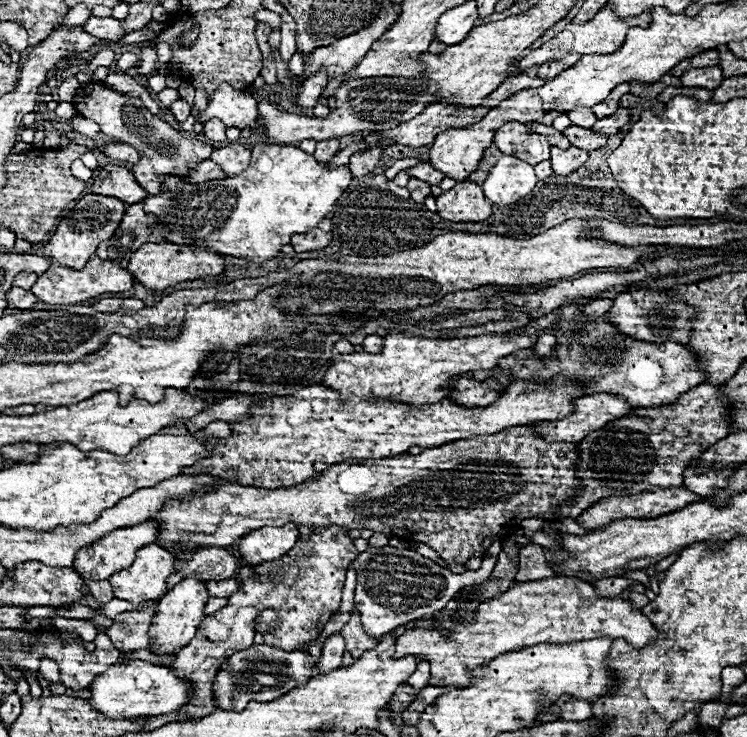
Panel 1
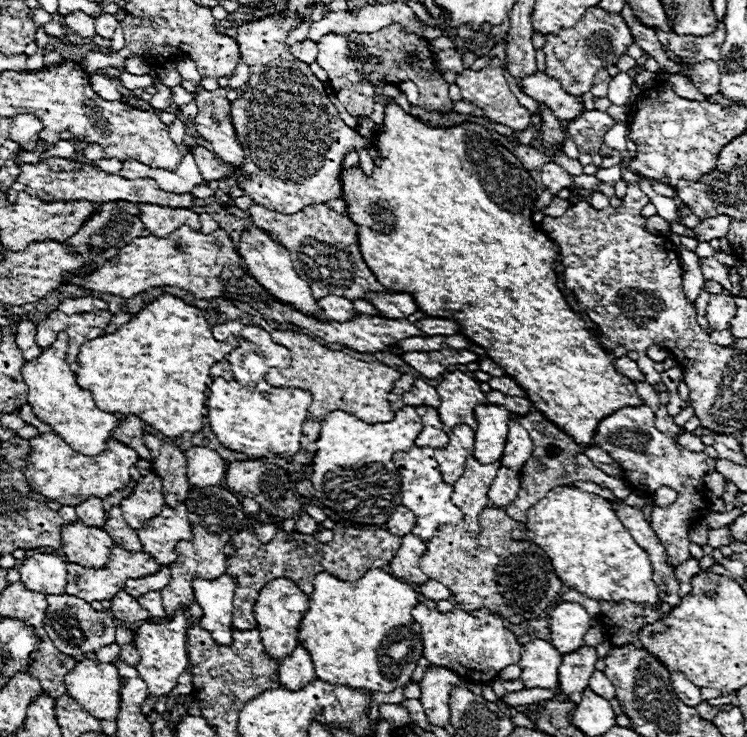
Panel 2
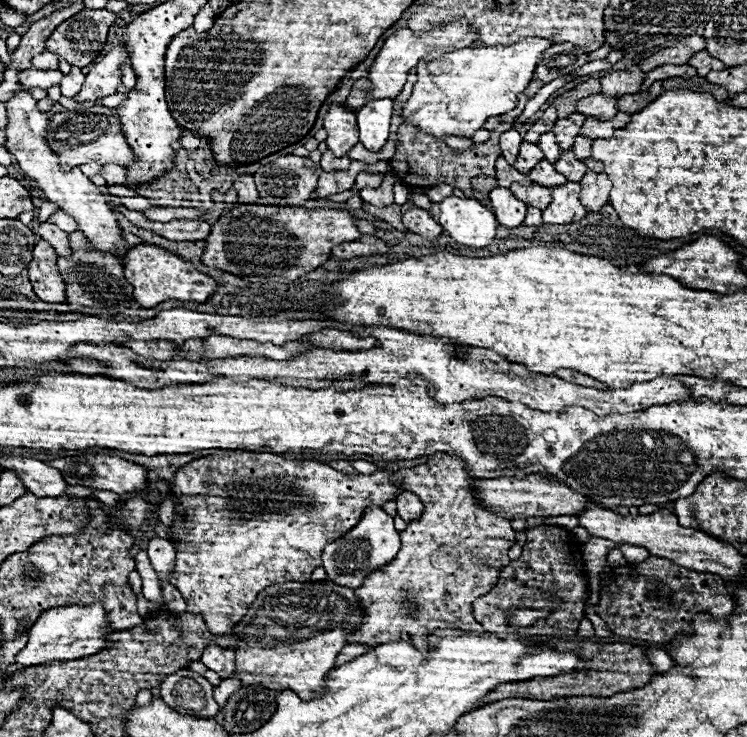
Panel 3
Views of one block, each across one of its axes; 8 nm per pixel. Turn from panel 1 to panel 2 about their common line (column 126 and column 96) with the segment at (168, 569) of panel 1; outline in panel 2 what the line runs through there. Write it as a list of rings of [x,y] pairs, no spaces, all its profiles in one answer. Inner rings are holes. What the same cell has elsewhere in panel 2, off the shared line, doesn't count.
[[[114,546],[112,552],[110,552],[110,560],[108,560],[108,564],[104,568],[86,568],[86,566],[80,566],[80,564],[70,564],[68,566],[68,584],[66,584],[64,592],[82,598],[88,604],[96,602],[96,600],[98,602],[112,600],[116,596],[116,592],[124,588],[128,578],[148,576],[148,574],[158,572],[158,570],[160,570],[160,564],[156,564],[152,560],[152,556],[148,556],[144,552],[128,552],[128,550],[120,548],[120,546]]]

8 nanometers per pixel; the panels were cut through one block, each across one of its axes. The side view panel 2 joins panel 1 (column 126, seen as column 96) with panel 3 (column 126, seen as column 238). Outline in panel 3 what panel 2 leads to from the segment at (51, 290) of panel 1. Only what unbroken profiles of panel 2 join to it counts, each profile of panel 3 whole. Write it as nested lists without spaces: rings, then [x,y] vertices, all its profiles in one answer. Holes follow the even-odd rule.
[[[140,244],[130,248],[124,260],[124,274],[134,284],[134,300],[144,308],[154,308],[160,302],[166,300],[182,300],[182,302],[198,302],[202,304],[206,298],[210,298],[218,288],[216,280],[202,274],[192,262],[182,260],[180,256],[154,246],[154,244]]]

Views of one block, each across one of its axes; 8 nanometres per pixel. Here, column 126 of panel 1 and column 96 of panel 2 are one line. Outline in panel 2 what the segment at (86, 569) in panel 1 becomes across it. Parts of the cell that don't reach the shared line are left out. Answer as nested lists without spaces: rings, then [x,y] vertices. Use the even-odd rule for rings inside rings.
[[[82,520],[62,526],[62,552],[68,562],[102,568],[108,562],[112,546],[112,538],[102,528],[86,526]]]

